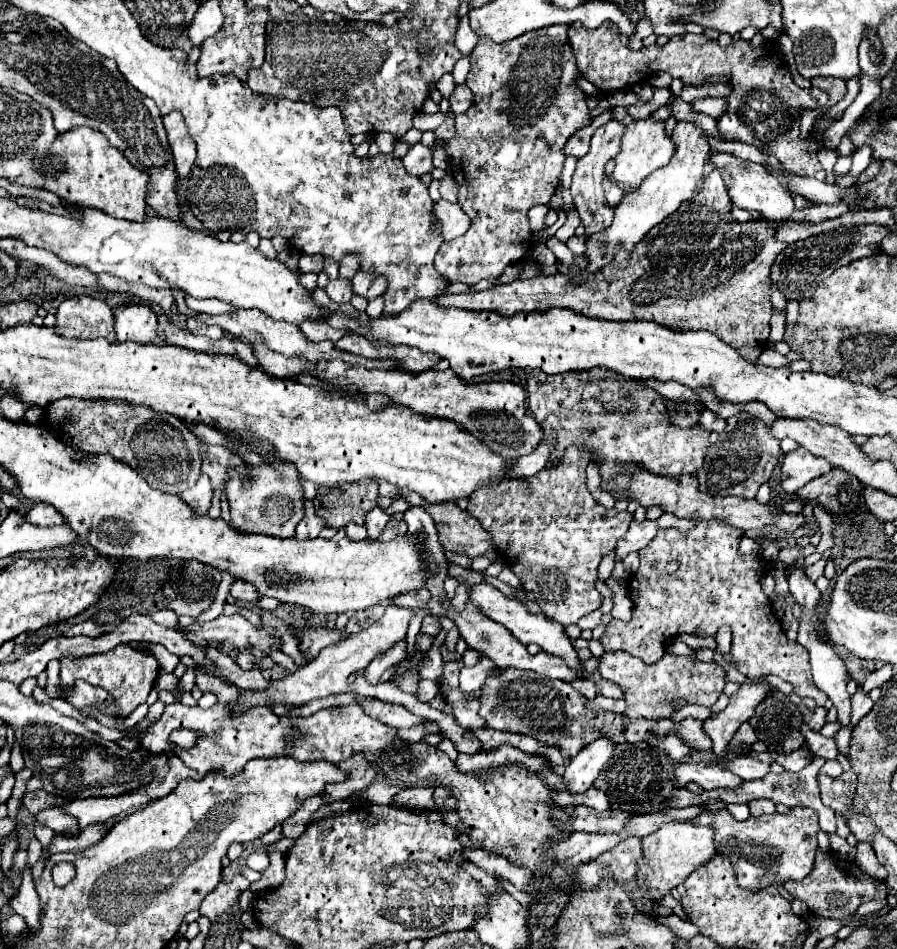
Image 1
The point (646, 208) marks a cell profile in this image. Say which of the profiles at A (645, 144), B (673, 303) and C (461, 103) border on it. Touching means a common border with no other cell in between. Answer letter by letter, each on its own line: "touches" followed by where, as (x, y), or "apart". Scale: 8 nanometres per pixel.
A: touches (659, 168)
B: touches (642, 237)
C: apart

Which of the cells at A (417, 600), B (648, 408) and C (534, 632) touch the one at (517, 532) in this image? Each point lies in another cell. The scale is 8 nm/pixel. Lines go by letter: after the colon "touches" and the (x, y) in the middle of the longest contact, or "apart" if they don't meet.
A: apart
B: touches (576, 445)
C: touches (553, 620)

